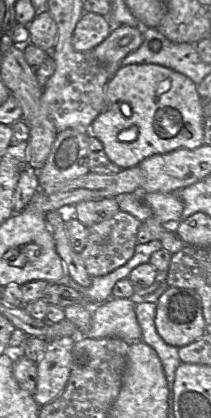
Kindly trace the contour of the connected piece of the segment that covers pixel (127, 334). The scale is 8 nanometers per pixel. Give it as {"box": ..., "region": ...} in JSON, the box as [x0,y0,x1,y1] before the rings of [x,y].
{"box":[73,297,142,344],"region":[[[111,297],[106,302],[93,307],[91,316],[90,329],[82,334],[76,332],[73,337],[74,342],[79,338],[103,338],[103,337],[118,337],[124,340],[127,344],[142,340],[142,330],[137,321],[135,313],[135,301],[132,298],[114,298]]]}

